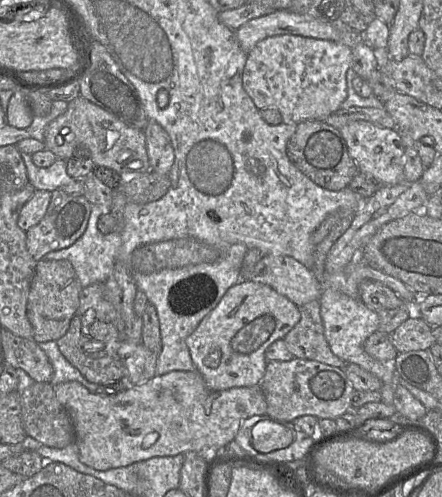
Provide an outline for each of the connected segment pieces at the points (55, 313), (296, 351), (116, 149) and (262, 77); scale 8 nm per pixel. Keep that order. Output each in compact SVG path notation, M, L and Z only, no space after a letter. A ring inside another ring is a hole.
M46 260L37 262L27 300L27 318L37 343L57 341L65 335L71 319L78 313L82 286L73 265L68 260Z
M319 300L310 301L299 309L299 322L283 338L287 349L295 358L344 368L346 363L331 351L325 338Z
M82 96L69 102L67 110L46 127L44 144L58 159L90 157L96 166L116 171L122 180L150 170L144 130L129 127Z
M285 34L279 36L267 37L259 41L254 48L247 54L247 60L243 71L243 87L255 106L261 110L264 108L275 108L281 116L283 123L299 123L306 120L322 120L328 115L341 109L341 104L347 98L347 79L346 74L352 66L352 48L330 40L315 39L300 35Z

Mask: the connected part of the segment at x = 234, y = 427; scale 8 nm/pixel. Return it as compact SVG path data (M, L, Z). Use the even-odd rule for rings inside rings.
M171 371L163 375L155 375L147 382L136 385L127 386L126 389L112 396L102 396L100 394L91 393L81 383L77 381L65 382L54 387L54 394L57 400L66 408L71 416L75 430L75 444L79 449L79 459L85 465L99 470L105 471L113 468L125 467L132 463L147 460L152 457L174 456L180 453L206 453L207 457L217 456L215 451L224 447L226 444L234 440L241 424L244 420L255 415L267 414L267 403L260 385L250 387L232 387L224 390L211 390L205 384L202 375L197 371Z

